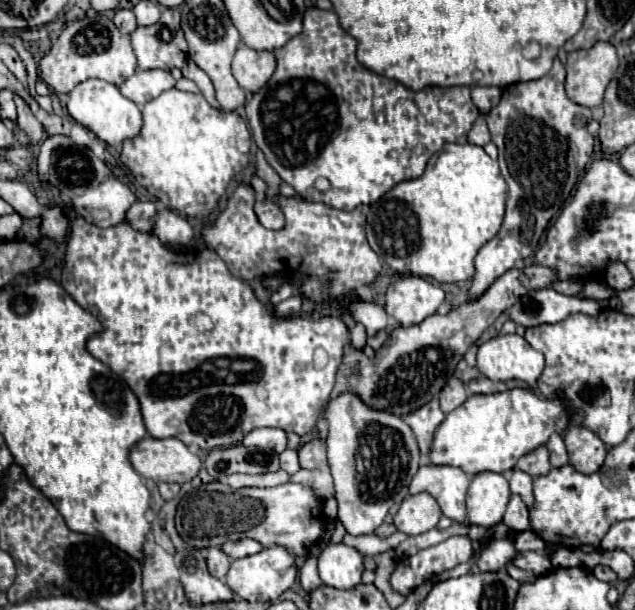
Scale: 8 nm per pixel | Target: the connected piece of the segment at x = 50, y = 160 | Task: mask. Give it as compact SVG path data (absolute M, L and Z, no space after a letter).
M52 135L40 145L38 153L38 177L42 181L54 183L60 193L64 193L78 215L96 227L114 227L126 219L126 211L136 201L136 195L128 185L118 181L106 163L98 159L88 147L76 147L70 137Z

